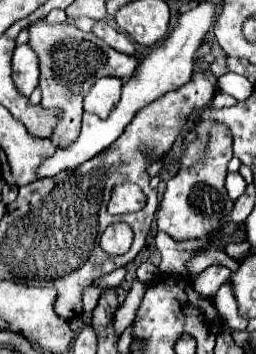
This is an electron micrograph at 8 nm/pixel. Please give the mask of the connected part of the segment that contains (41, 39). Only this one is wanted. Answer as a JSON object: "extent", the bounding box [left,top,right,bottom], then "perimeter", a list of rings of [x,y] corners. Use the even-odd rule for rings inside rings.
{"extent":[29,19,139,149],"perimeter":[[[39,19],[31,23],[29,45],[35,49],[39,57],[41,105],[59,111],[51,141],[55,147],[61,149],[65,149],[71,141],[75,141],[75,137],[79,137],[81,133],[83,97],[87,95],[87,89],[91,89],[91,85],[95,85],[95,81],[105,75],[115,75],[119,79],[131,77],[139,65],[137,57],[129,57],[107,47],[107,43],[99,41],[99,37],[95,37],[93,33],[85,33],[75,25],[69,25],[67,21],[51,25],[45,19]]]}

